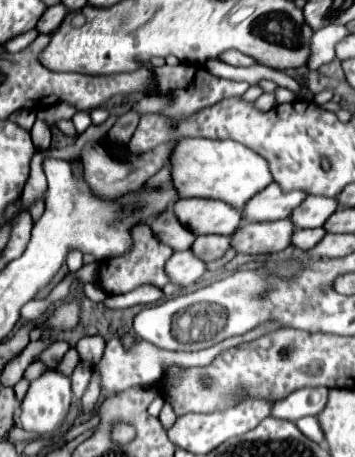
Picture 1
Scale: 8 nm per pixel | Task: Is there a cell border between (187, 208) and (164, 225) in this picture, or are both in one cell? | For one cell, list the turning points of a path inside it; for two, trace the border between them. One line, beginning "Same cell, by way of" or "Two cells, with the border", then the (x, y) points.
Two cells, with the border (173, 209), (177, 218), (197, 236)

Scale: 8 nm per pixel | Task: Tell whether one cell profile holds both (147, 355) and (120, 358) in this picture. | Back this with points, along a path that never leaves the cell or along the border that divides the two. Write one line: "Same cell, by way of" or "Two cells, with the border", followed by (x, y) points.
Same cell, by way of (134, 360)

